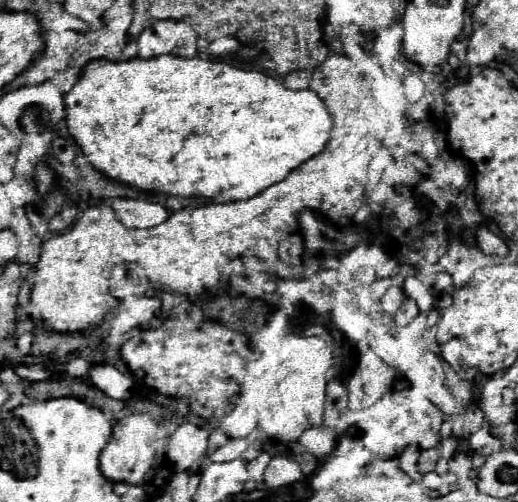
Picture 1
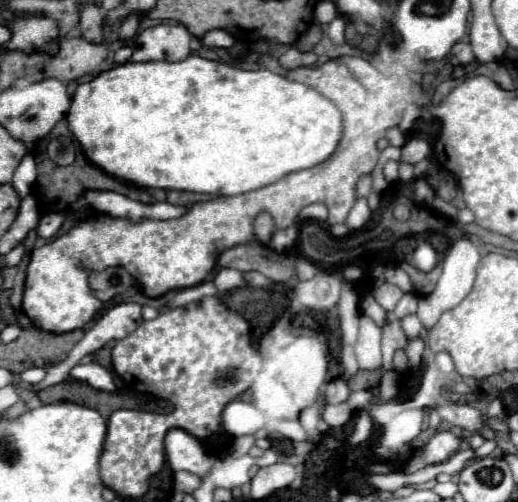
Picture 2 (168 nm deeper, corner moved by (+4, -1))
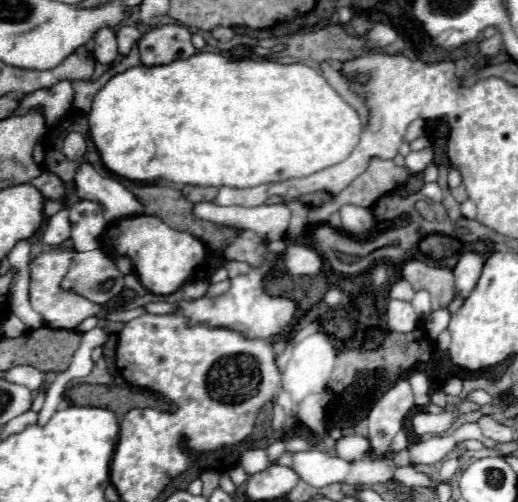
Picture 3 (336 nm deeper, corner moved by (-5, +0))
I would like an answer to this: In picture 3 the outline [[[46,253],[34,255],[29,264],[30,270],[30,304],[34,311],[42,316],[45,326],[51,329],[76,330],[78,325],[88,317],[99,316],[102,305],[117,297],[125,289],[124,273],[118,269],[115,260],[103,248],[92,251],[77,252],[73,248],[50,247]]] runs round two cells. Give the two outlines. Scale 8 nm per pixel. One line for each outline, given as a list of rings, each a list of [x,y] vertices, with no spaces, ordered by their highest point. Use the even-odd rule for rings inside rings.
[[[50,247],[46,248],[46,253],[40,253],[38,257],[34,255],[29,264],[30,270],[30,304],[34,311],[42,316],[45,326],[51,329],[66,329],[76,330],[78,325],[88,317],[99,316],[102,312],[102,307],[99,304],[94,304],[87,300],[84,296],[79,296],[78,293],[70,292],[69,289],[62,287],[64,276],[69,270],[72,258],[75,257],[73,248]]]
[[[103,248],[76,252],[62,287],[102,306],[125,289],[124,273]]]

